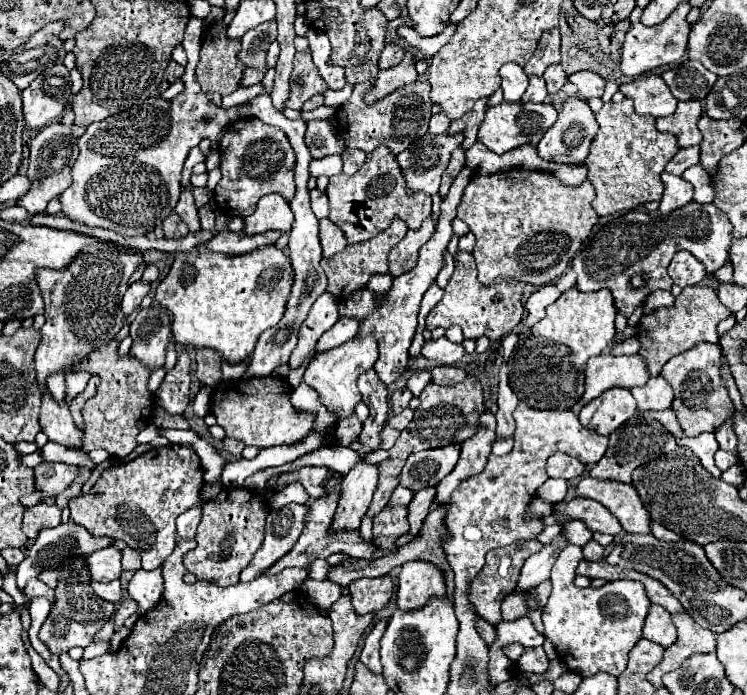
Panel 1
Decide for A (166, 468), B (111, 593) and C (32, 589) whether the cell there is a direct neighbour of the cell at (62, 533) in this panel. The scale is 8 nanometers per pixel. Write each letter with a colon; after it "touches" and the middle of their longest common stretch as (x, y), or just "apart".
A: touches (89, 532)
B: apart
C: touches (27, 581)

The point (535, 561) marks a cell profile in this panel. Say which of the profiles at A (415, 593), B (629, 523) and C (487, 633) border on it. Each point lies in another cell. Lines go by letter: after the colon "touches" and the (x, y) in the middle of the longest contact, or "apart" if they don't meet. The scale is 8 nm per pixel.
A: apart
B: apart
C: apart

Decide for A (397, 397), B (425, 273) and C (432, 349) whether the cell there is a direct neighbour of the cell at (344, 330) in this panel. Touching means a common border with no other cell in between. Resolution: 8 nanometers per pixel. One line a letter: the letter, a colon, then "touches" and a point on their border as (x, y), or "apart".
A: apart
B: touches (356, 318)
C: apart

